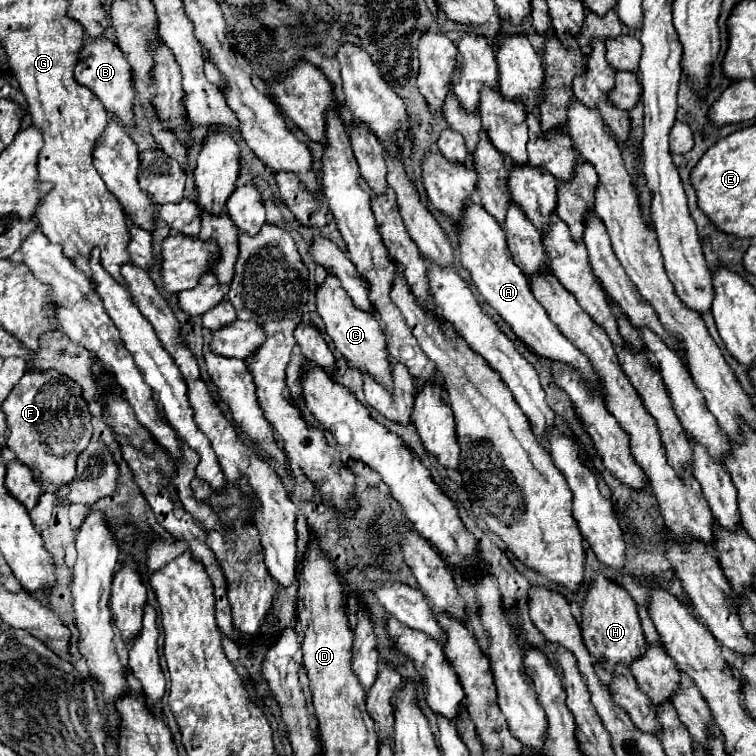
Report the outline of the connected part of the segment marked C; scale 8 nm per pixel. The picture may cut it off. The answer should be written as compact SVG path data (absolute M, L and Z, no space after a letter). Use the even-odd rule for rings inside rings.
M331 274L317 290L317 310L325 322L325 332L333 338L335 348L345 356L347 366L369 374L375 382L383 384L383 388L387 388L387 392L393 392L393 376L391 376L387 340L385 340L379 320L373 318L369 312L359 310L353 304L353 300L349 298L349 294L341 288L339 280Z

